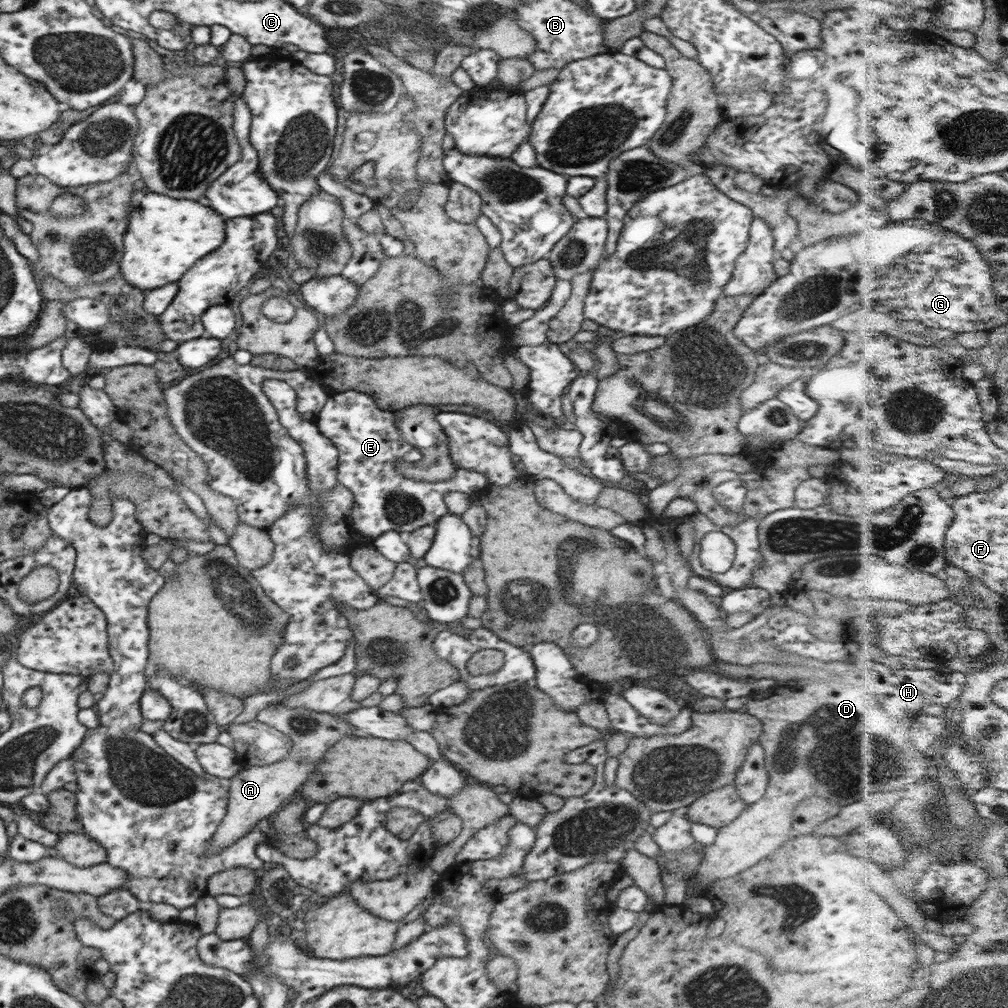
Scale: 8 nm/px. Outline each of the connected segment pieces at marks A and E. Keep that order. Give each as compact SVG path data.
M281 703L263 708L255 715L255 720L282 732L292 745L283 760L263 766L243 765L230 779L226 779L228 784L226 811L208 844L209 849L213 851L229 847L245 836L260 820L270 817L285 801L296 795L299 786L333 742L351 734L359 736L359 732L353 732L356 728L349 726L343 719L339 720L337 716L313 712L303 707L287 708Z
M350 389L339 393L328 393L325 405L319 410L314 424L319 433L331 441L337 449L336 481L353 495L351 524L354 525L354 530L361 540L372 540L387 531L397 531L406 535L416 528L434 524L448 513L442 499L445 493L474 494L487 487L484 474L459 468L454 470L454 475L450 479L444 481L413 480L402 476L402 473L398 472L398 464L418 462L422 455L399 435L399 430L394 425L393 414L385 409L376 408L371 396L365 393Z

